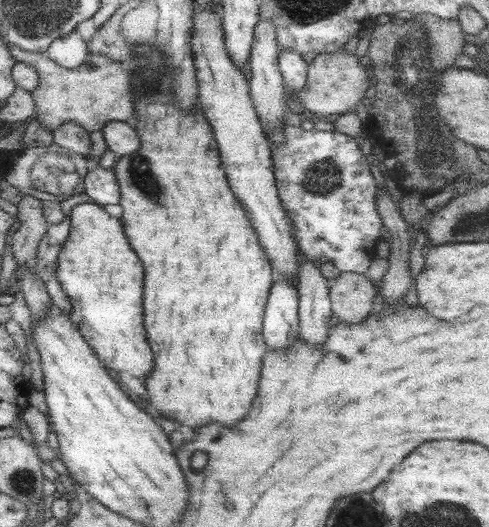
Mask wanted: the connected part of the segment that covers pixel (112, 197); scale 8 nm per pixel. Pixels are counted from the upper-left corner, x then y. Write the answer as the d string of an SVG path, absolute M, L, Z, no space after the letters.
M99 165L89 167L83 183L83 197L95 205L119 205L119 185L113 171Z

